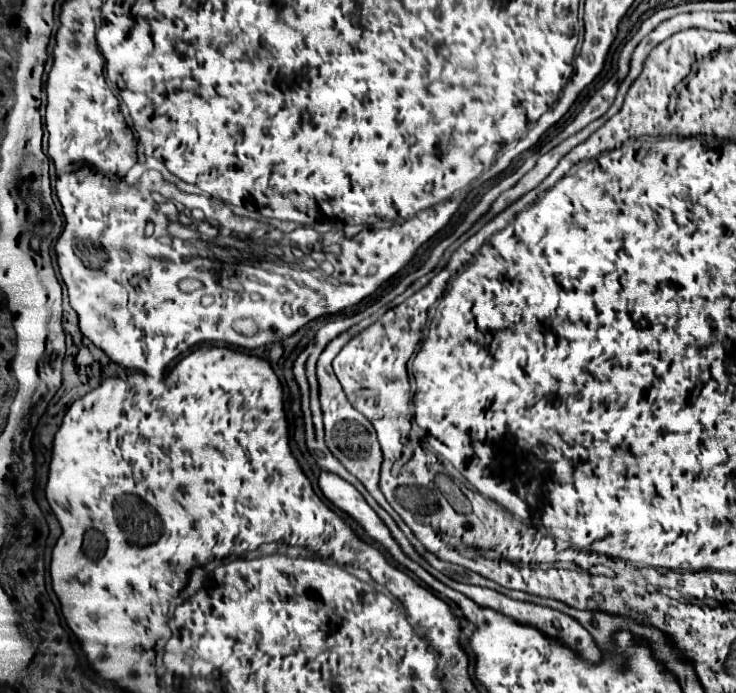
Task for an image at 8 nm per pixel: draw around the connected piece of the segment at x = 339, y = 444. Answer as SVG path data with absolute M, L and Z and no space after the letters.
M365 320L363 324L355 324L353 328L349 328L347 332L339 334L335 340L331 340L325 350L321 352L319 360L317 360L317 382L319 382L319 404L321 404L321 412L323 412L323 426L325 426L325 444L329 448L329 452L345 466L345 470L349 474L353 474L363 486L365 490L377 500L385 500L379 492L379 466L381 466L381 450L379 450L379 444L377 444L377 438L375 438L375 432L373 432L373 426L371 422L367 422L363 418L363 414L359 414L345 398L341 386L333 386L333 384L339 384L333 370L331 370L331 362L333 358L341 352L341 348L353 338L357 336L365 326L369 324L369 320Z

